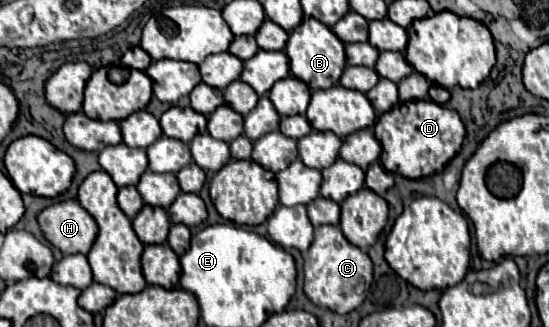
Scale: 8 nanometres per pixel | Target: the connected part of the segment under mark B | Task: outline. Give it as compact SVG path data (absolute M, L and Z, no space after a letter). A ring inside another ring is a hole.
M305 18L289 36L285 54L289 58L291 72L303 80L311 90L331 88L339 82L341 72L345 68L345 44L333 34L329 26L323 26L315 18Z

